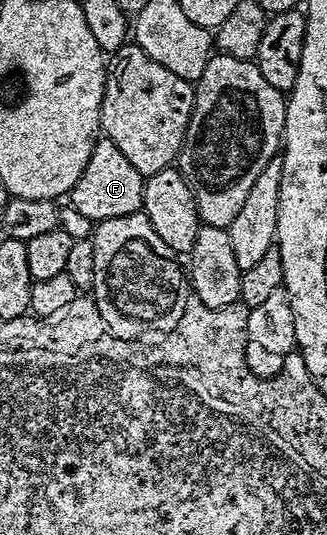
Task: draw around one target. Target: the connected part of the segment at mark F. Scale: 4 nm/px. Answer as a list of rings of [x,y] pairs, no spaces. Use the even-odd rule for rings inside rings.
[[[101,136],[96,142],[94,151],[90,155],[90,163],[86,163],[86,171],[74,183],[70,194],[70,204],[77,209],[78,213],[84,215],[94,223],[99,223],[111,217],[121,217],[131,213],[141,212],[144,203],[144,182],[145,178],[114,147],[110,138]]]

